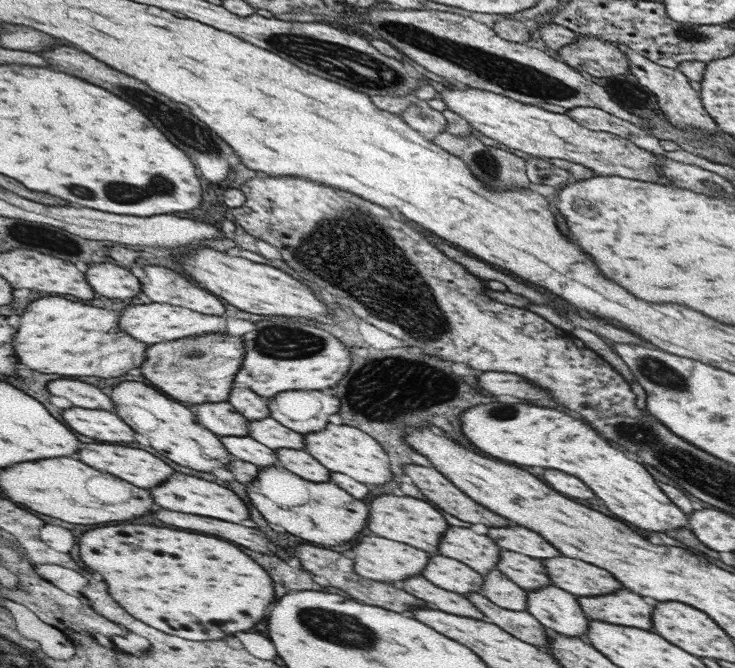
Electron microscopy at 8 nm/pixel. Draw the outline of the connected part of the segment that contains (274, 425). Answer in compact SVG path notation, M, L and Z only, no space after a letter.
M270 417L249 421L248 428L248 436L268 448L274 448L274 450L277 448L302 450L302 446L304 446L302 434L296 434L296 432L284 428L282 424L278 424L277 420Z

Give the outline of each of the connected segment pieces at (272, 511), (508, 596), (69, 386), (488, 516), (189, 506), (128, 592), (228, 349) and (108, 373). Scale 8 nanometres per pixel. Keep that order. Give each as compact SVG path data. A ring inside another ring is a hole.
M282 466L262 468L254 482L248 484L248 498L258 512L272 524L282 526L286 532L322 546L338 546L352 542L362 528L366 528L368 508L362 500L352 498L348 492L328 482L308 482Z
M490 570L484 576L482 594L496 606L511 611L526 611L527 591L516 586L512 580L508 580L498 570Z
M60 378L48 382L48 390L54 396L62 396L70 400L74 406L80 408L92 408L92 410L112 410L112 400L96 386L70 380L70 378Z
M408 464L404 466L404 472L412 478L412 482L420 488L424 496L428 496L434 504L438 504L448 514L470 524L486 524L498 528L508 526L506 518L490 512L484 506L478 506L472 498L468 498L464 492L452 486L452 482L446 480L444 475L434 467Z
M176 472L172 476L172 482L164 482L164 486L156 486L152 488L152 494L156 494L156 504L168 510L176 510L176 512L186 512L186 514L196 514L196 516L210 516L210 518L218 518L218 520L226 520L226 522L236 522L240 524L242 520L246 520L248 508L246 504L228 488L218 486L214 482L202 480L202 478L194 478L194 476L186 476Z
M132 524L104 526L104 528L88 530L88 532L82 534L82 538L80 538L80 558L82 558L82 562L84 562L88 568L92 568L92 570L96 570L98 574L102 574L104 582L108 582L108 586L112 586L112 598L116 598L116 602L120 602L120 606L124 606L124 610L128 610L130 616L136 614L136 618L140 618L142 622L148 622L148 626L156 626L156 630L164 630L166 634L176 634L176 636L188 638L188 640L214 640L214 638L224 638L224 636L218 636L218 634L230 634L230 636L232 636L234 632L246 632L246 630L250 630L254 624L258 624L258 622L264 618L266 606L270 606L270 604L274 602L272 578L266 574L266 570L264 570L260 564L256 564L250 556L246 556L246 554L244 554L240 548L236 548L234 544L224 542L224 540L218 540L218 538L212 538L212 536L204 536L204 534L182 532L182 530L170 530L170 528L156 528L156 526L138 526L138 524L136 524L136 526L132 526ZM156 532L158 532L158 536L170 532L170 534L166 534L168 540L174 540L174 542L176 542L176 540L178 540L178 542L188 542L190 546L182 548L182 554L180 554L180 556L170 556L170 554L156 554L156 552L150 552L150 550L142 550L140 546L134 544L134 542L140 542L140 540L134 538L132 534L156 534Z
M204 334L200 338L184 338L180 342L164 342L148 350L148 362L142 366L142 374L164 394L190 404L202 402L226 402L232 390L236 372L243 364L245 344L240 336L228 334Z
M60 296L38 298L28 304L24 314L20 316L20 334L16 334L16 354L20 354L20 362L28 368L44 374L60 374L60 376L98 376L98 378L116 378L126 374L130 368L136 368L144 362L146 344L136 342L132 336L118 328L118 316L112 310L70 302Z

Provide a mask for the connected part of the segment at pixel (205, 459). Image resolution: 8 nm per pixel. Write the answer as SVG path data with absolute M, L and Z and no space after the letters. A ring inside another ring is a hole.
M122 382L114 386L110 394L112 398L116 398L116 414L120 414L120 418L124 418L128 426L136 426L136 432L146 436L150 446L172 462L192 470L210 472L214 468L226 468L229 466L228 462L237 459L222 446L216 434L196 422L196 416L186 406L166 398L158 390L142 382Z

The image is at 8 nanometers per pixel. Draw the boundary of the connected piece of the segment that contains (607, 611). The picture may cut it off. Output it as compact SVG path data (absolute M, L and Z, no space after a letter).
M620 588L616 594L578 598L588 619L610 620L610 624L652 630L652 606L642 596Z

